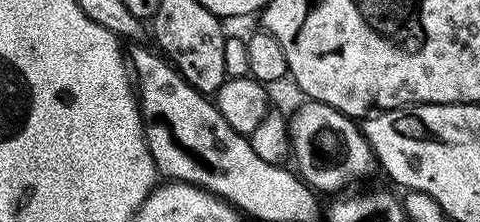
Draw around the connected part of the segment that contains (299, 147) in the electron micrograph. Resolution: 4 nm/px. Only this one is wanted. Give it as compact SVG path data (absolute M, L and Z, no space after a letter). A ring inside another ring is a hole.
M305 101L302 104L302 107L289 119L291 155L295 163L297 159L296 170L301 178L318 193L324 193L324 191L344 192L346 190L344 187L352 179L363 178L372 167L375 167L375 156L372 149L369 148L369 142L365 139L364 130L359 126L356 118L343 114L343 112L331 105L323 105L312 101Z

